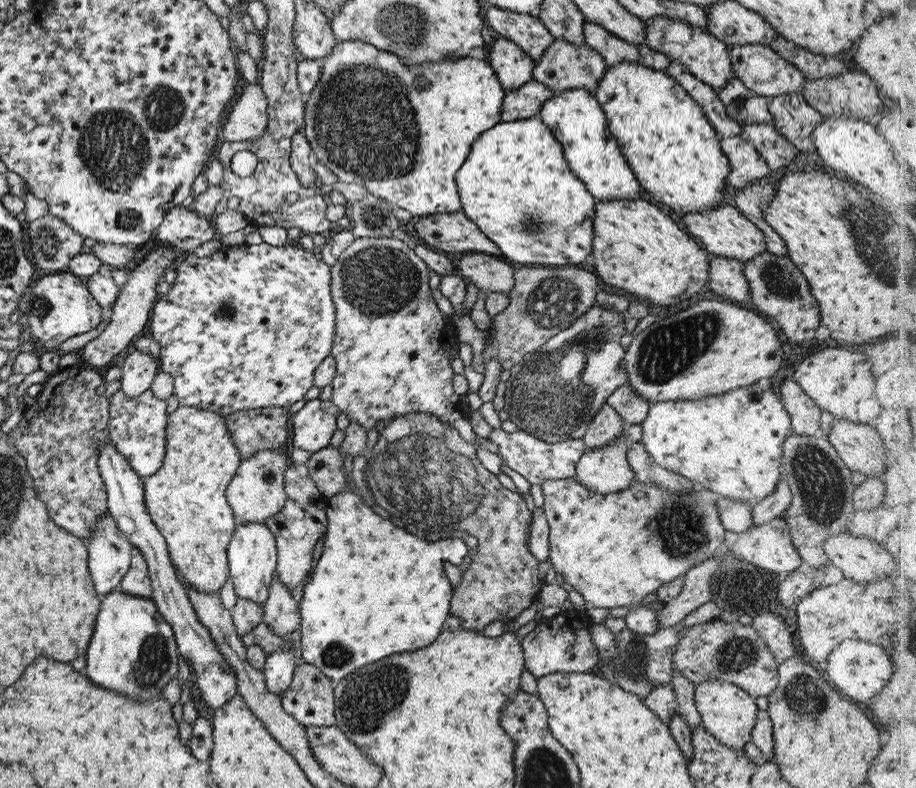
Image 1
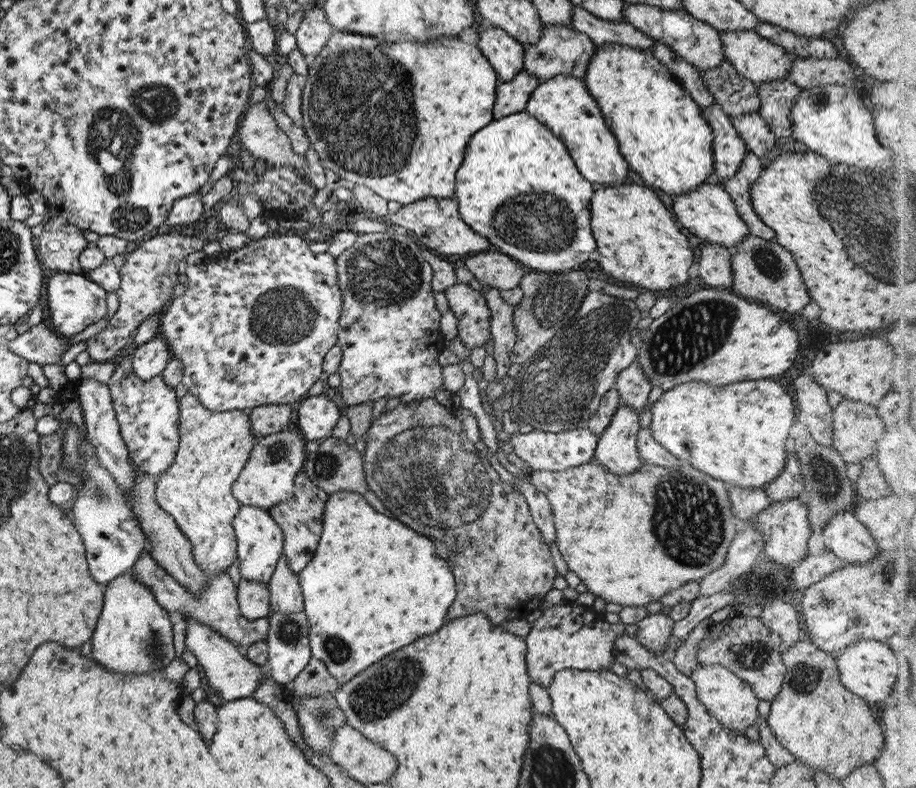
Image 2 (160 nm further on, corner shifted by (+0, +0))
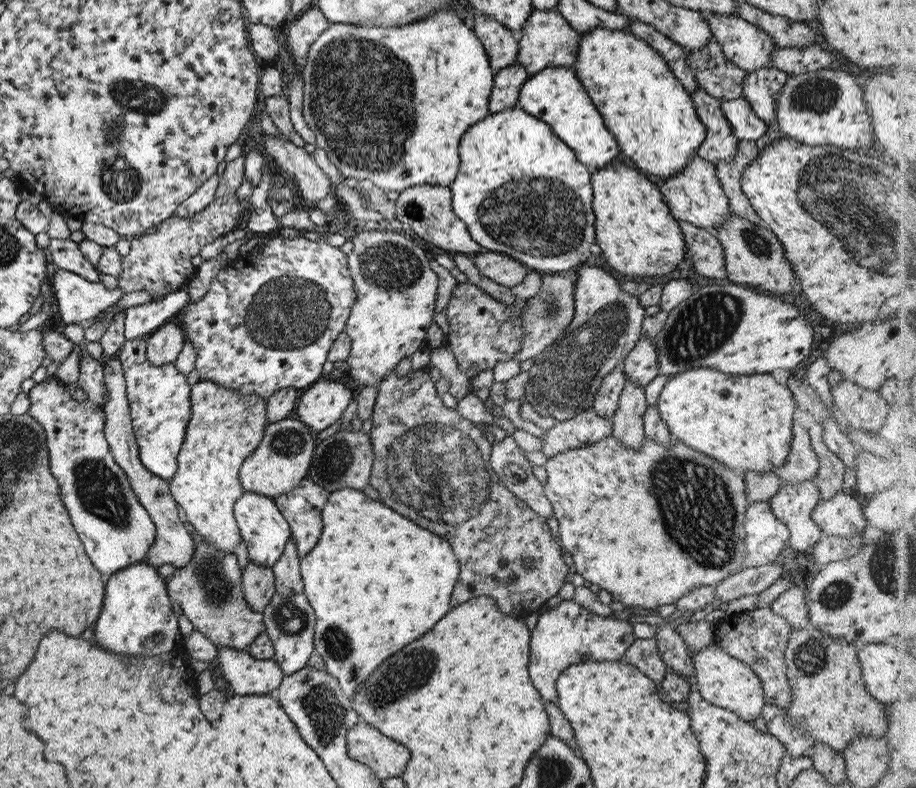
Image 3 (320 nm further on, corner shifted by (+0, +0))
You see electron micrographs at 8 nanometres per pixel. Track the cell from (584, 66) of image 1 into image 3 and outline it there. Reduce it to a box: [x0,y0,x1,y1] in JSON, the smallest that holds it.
[516,9,580,75]

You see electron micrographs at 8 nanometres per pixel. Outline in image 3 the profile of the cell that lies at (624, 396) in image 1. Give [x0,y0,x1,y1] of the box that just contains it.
[621,335,658,388]

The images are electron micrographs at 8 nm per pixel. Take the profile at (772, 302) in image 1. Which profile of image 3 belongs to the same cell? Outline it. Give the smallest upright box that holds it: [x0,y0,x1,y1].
[714,213,791,294]

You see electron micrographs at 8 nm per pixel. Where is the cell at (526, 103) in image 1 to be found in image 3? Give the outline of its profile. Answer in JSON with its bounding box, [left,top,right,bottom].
[488,63,528,113]

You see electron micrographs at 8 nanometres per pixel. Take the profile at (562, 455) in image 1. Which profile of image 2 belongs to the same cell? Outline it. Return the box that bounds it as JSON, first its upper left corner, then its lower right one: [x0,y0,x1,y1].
[507,428,598,474]

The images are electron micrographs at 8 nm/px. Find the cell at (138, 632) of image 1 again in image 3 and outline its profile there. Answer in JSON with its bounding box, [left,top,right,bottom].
[92,560,179,656]

